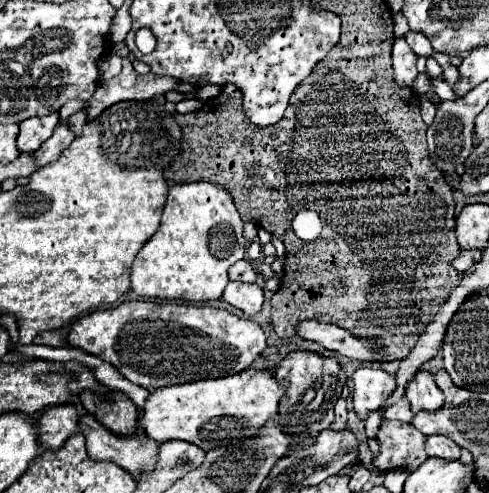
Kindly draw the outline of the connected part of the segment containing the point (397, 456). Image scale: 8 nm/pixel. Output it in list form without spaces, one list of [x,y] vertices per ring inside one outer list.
[[[384,421],[378,433],[380,455],[374,459],[374,465],[380,471],[416,471],[428,459],[424,451],[424,441],[426,437],[410,423]]]

